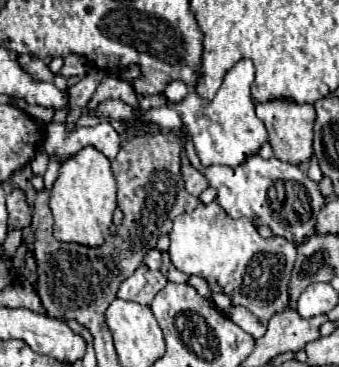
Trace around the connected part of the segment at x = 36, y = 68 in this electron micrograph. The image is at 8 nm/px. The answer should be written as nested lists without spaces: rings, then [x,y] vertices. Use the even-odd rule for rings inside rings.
[[[20,55],[18,63],[22,63],[22,67],[26,67],[26,71],[30,71],[30,75],[34,75],[34,79],[54,81],[54,73],[44,65],[42,59],[32,57],[32,55]]]

